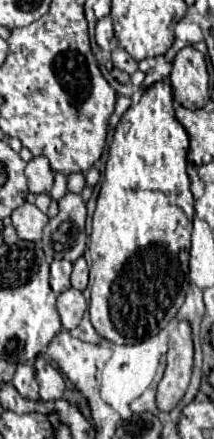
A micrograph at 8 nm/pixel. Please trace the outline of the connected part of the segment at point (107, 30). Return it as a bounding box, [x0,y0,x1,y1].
[95,16,117,52]

